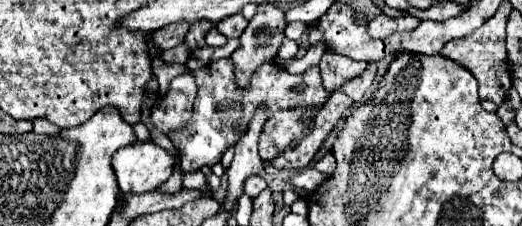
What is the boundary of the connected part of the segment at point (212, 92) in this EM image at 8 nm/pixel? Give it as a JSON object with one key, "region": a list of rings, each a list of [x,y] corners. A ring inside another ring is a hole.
{"region":[[[160,51],[156,55],[156,59],[152,61],[152,69],[160,81],[160,95],[164,97],[168,93],[170,81],[178,75],[190,73],[196,77],[198,83],[198,99],[196,99],[196,107],[192,111],[190,121],[180,127],[180,129],[172,129],[168,131],[170,141],[174,143],[174,147],[180,151],[180,169],[182,175],[190,173],[190,171],[200,171],[202,167],[212,167],[216,163],[220,163],[222,155],[226,153],[228,147],[236,145],[236,141],[248,131],[248,123],[254,117],[256,107],[264,105],[268,117],[272,117],[274,111],[280,109],[312,109],[314,113],[320,111],[324,107],[324,103],[328,101],[330,93],[324,89],[322,79],[320,79],[320,69],[308,67],[304,73],[300,75],[292,75],[288,71],[284,71],[276,61],[268,61],[264,65],[260,65],[248,87],[240,89],[234,77],[234,65],[232,59],[218,59],[208,63],[206,67],[198,69],[198,71],[190,71],[186,65],[164,65],[160,59]],[[306,83],[304,91],[296,91],[298,85]]]}

